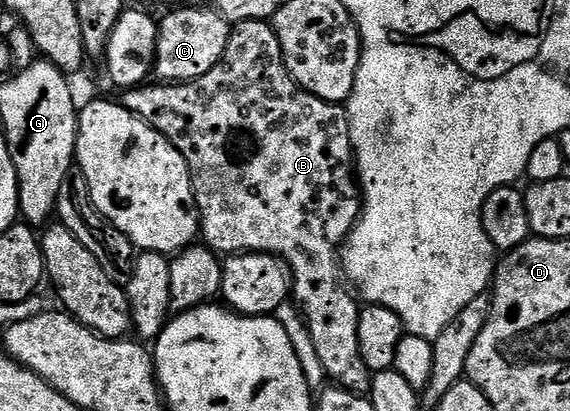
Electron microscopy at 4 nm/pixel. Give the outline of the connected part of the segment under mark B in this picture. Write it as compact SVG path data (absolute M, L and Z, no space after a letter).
M265 19L233 24L228 49L224 49L224 57L220 57L220 61L216 61L216 65L212 65L212 69L208 69L208 73L204 73L204 77L196 77L187 83L158 81L155 84L155 87L143 85L129 88L123 94L126 96L121 96L120 102L131 113L139 115L149 127L159 131L185 157L186 163L190 167L194 203L198 207L200 220L200 235L205 246L222 257L240 255L248 251L262 251L266 255L279 255L290 267L294 278L292 299L306 321L306 331L312 337L314 352L316 357L320 357L320 365L324 369L326 379L333 386L342 387L346 391L352 392L353 395L366 395L370 390L372 372L364 362L364 357L360 357L360 303L355 292L344 282L340 258L342 244L350 236L354 226L358 223L358 216L362 214L362 200L354 166L354 146L350 140L350 122L346 116L345 106L325 103L320 97L305 91L290 76L286 62L282 60L280 41L276 37L273 26Z

